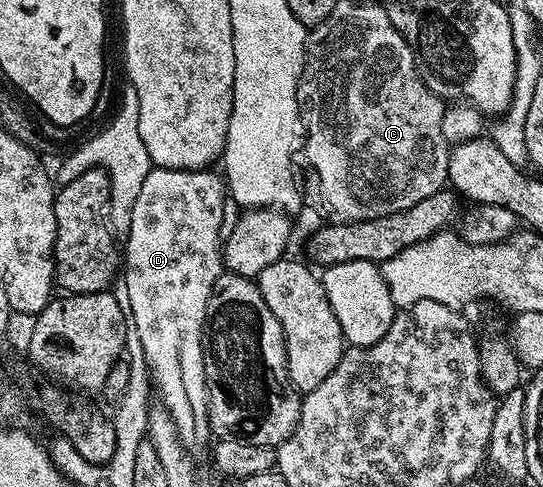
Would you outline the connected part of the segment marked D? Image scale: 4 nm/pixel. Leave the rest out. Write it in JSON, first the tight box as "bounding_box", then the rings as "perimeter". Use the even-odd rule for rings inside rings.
{"bounding_box":[123,167,227,449],"perimeter":[[[153,167],[147,173],[147,179],[143,183],[143,189],[135,200],[131,209],[131,225],[123,243],[123,282],[126,285],[127,295],[124,302],[127,304],[127,315],[131,320],[132,330],[139,337],[141,348],[145,354],[145,365],[149,368],[152,386],[161,394],[160,406],[167,409],[171,421],[175,421],[175,429],[179,433],[181,443],[190,449],[201,447],[211,439],[209,430],[209,390],[205,380],[205,310],[207,301],[211,297],[211,289],[215,289],[215,281],[223,274],[223,227],[221,231],[221,218],[225,215],[225,203],[227,204],[227,188],[225,180],[216,170],[202,169],[200,171],[184,171],[183,169],[167,169],[166,167]]]}

